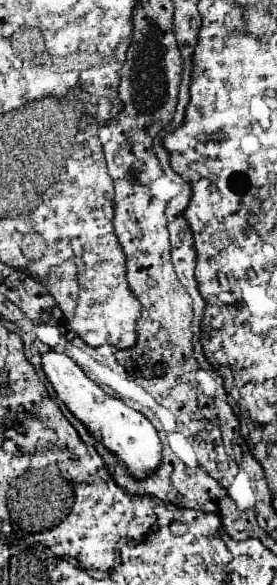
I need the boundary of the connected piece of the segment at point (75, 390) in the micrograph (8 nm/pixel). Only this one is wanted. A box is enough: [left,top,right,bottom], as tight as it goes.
[42,350,162,478]

